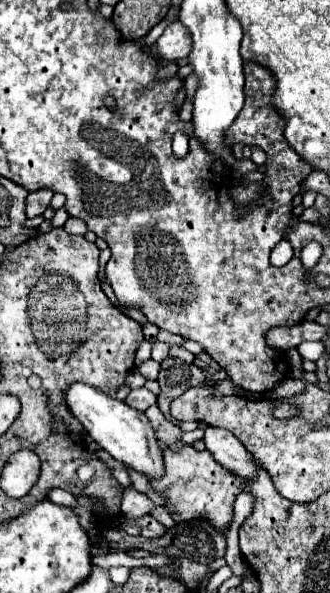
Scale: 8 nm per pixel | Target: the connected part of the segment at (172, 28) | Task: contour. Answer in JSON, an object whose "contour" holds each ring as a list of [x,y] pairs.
{"contour":[[[178,20],[164,30],[164,34],[158,38],[156,44],[156,54],[166,62],[176,62],[180,58],[186,58],[190,50],[192,50],[190,30],[184,30],[182,22]]]}

